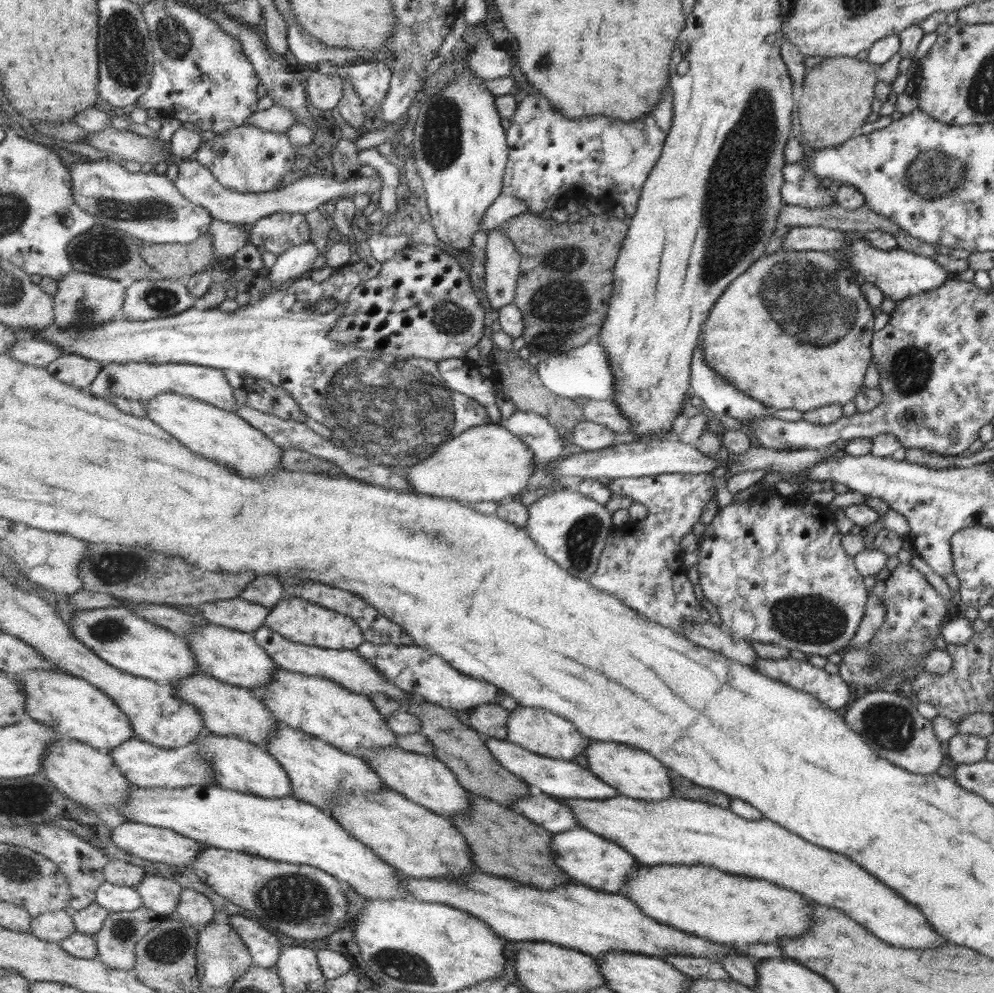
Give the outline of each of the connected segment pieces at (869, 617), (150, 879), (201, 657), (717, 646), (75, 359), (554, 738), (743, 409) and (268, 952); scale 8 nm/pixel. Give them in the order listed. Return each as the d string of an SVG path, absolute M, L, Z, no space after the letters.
M877 593L869 594L864 606L863 620L859 622L859 628L857 628L855 634L848 640L848 643L842 646L841 652L837 653L842 654L843 650L851 650L856 646L866 644L875 634L877 628L883 624L883 620L885 620L884 606L878 598L879 595Z
M146 876L136 889L141 893L144 906L166 919L177 910L182 895L181 884L163 876Z
M211 623L208 626L199 627L185 637L192 652L198 657L198 668L202 675L215 677L217 680L226 681L241 688L255 690L257 687L272 683L274 674L281 671L273 656L259 646L254 633L241 632Z
M710 622L691 624L691 626L685 628L684 635L689 640L694 641L696 645L702 645L703 648L720 653L751 668L759 658L749 645L749 641L737 640L730 633Z
M66 353L54 363L49 364L46 369L64 383L88 391L104 365L97 360Z
M518 705L512 710L508 724L509 736L505 738L540 756L557 757L558 760L573 761L579 755L586 754L586 748L595 741L583 736L574 721L559 716L546 708Z
M700 346L696 347L692 360L691 384L691 391L702 400L703 407L715 415L730 416L743 421L763 418L771 412L770 408L754 397L735 390L734 386L715 374L706 363L705 352L702 352Z
M231 916L231 925L234 925L234 929L250 949L254 964L262 968L274 969L283 949L275 932L259 926L255 920L249 920L245 916Z

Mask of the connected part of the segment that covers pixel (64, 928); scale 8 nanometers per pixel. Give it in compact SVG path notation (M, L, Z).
M69 911L48 912L32 919L32 933L41 940L61 943L75 931L76 924Z

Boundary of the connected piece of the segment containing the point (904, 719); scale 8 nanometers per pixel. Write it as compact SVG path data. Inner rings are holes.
M878 687L875 690L857 691L853 703L845 708L842 721L855 734L862 736L867 746L895 767L919 774L935 773L944 760L940 740L932 732L931 720L917 713L908 697Z

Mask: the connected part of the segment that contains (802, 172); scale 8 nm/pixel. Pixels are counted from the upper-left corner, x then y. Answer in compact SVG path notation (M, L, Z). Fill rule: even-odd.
M784 163L782 179L780 197L784 204L801 208L815 208L834 202L834 195L831 196L828 189L820 187L818 178L801 163Z

